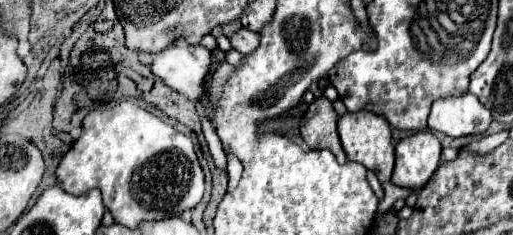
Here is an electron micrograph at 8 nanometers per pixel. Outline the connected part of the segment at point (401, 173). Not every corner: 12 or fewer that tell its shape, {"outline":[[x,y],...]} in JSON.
{"outline":[[417,132],[395,146],[391,182],[423,188],[441,142]]}

